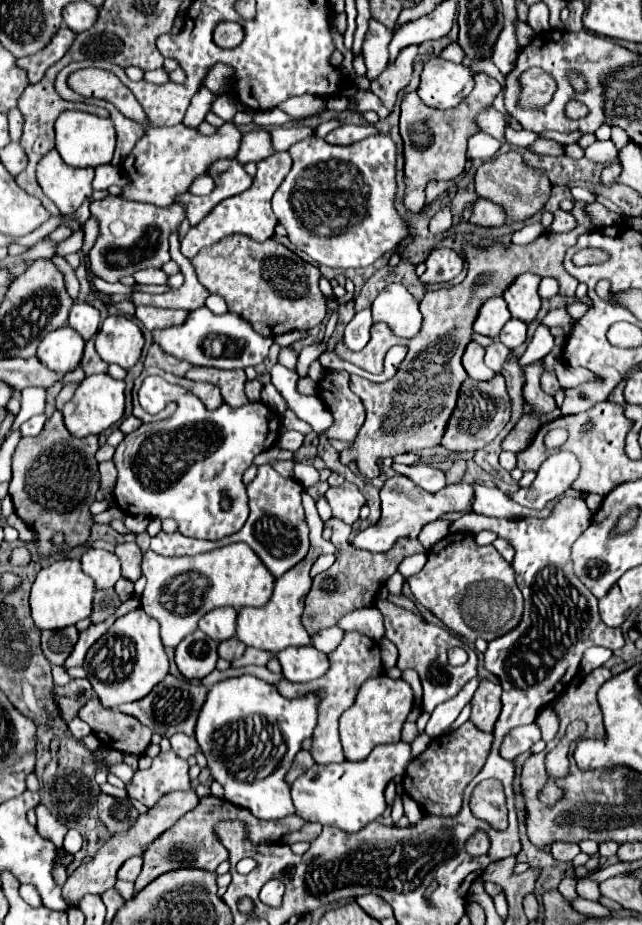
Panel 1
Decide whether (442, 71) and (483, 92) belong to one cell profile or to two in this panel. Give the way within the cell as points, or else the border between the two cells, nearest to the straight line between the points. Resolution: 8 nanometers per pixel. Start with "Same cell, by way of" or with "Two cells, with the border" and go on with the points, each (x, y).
Two cells, with the border (417, 91), (420, 100), (426, 106), (440, 110), (454, 109), (474, 89), (474, 72)

